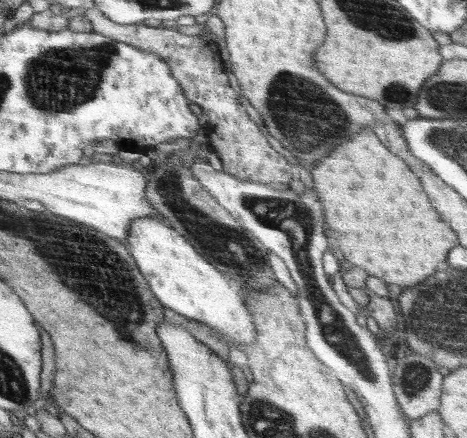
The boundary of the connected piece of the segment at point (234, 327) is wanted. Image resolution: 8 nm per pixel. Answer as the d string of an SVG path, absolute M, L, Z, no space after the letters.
M152 217L136 219L128 240L141 271L152 284L154 292L158 292L158 298L168 308L215 328L214 331L221 334L220 337L223 337L224 343L230 348L254 344L257 330L242 294L232 286L229 278L170 222Z

